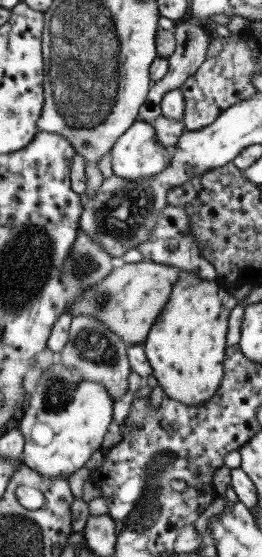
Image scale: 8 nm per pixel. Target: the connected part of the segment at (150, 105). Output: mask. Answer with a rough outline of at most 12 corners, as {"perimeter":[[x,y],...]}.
{"perimeter":[[185,18],[174,22],[166,74],[152,82],[137,120],[160,115],[162,96],[204,62],[210,38]]}

